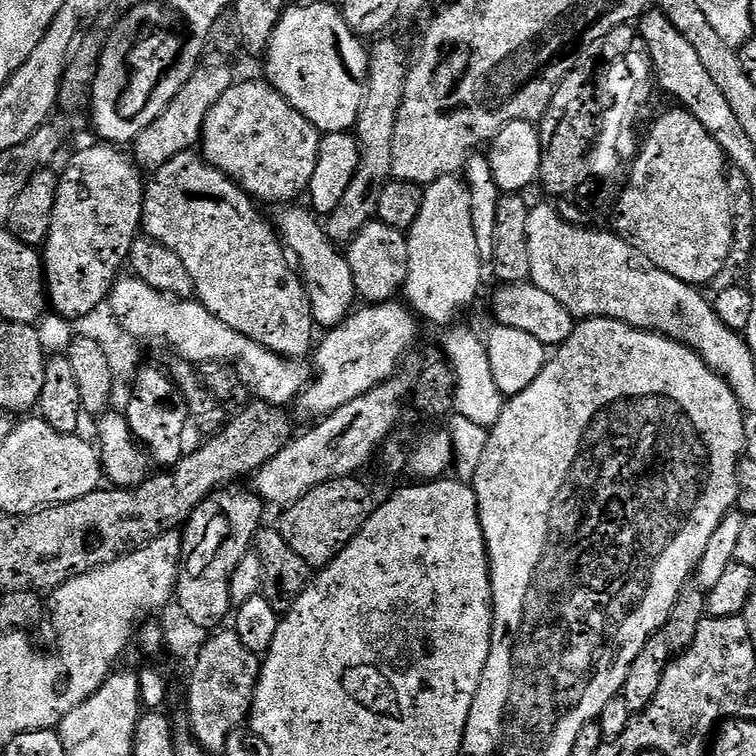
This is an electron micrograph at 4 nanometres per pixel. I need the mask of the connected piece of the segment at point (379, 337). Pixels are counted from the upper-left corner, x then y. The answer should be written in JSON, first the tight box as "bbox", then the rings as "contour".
{"bbox":[298,303,416,418],"contour":[[[396,303],[364,306],[361,312],[353,311],[338,328],[323,333],[324,341],[314,348],[316,360],[311,383],[298,397],[302,411],[314,418],[326,417],[396,374],[401,367],[400,359],[416,344],[416,320]]]}

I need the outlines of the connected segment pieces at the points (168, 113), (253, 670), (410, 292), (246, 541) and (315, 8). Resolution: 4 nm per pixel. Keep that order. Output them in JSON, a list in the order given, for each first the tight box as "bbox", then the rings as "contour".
[{"bbox":[132,51,236,170],"contour":[[[212,51],[205,53],[194,74],[186,82],[186,86],[178,92],[171,106],[136,137],[132,154],[137,165],[146,170],[147,168],[155,170],[168,162],[170,158],[195,147],[203,137],[206,114],[235,82],[236,76],[226,53]]]},{"bbox":[186,630,262,754],"contour":[[[235,630],[220,631],[209,635],[196,664],[191,665],[192,677],[188,680],[186,714],[192,723],[193,734],[208,754],[223,753],[228,735],[249,719],[262,663],[259,655],[242,644]]]},{"bbox":[402,175,482,325],"contour":[[[459,175],[443,176],[424,188],[422,210],[418,222],[407,233],[410,262],[408,277],[402,289],[402,296],[424,320],[432,324],[451,325],[459,308],[464,308],[480,292],[480,267],[482,261],[478,254],[478,238],[474,238],[474,226],[470,218],[470,194],[468,186]]]},{"bbox":[174,487,266,630],"contour":[[[234,487],[213,490],[182,525],[180,576],[176,580],[174,596],[181,608],[186,610],[187,617],[207,630],[215,629],[228,608],[233,607],[230,578],[238,562],[242,562],[242,558],[253,547],[256,533],[262,527],[260,519],[266,509],[265,501],[255,491],[243,492]]]},{"bbox":[266,4,370,133],"contour":[[[300,4],[297,8],[295,6],[289,6],[284,9],[284,17],[278,22],[278,26],[274,32],[274,38],[266,53],[266,61],[268,60],[267,79],[270,81],[272,87],[279,90],[315,128],[320,129],[321,133],[346,132],[355,129],[356,119],[364,105],[364,95],[368,92],[368,58],[370,52],[366,44],[364,48],[364,44],[365,41],[357,36],[353,32],[352,27],[345,22],[344,13],[337,5],[336,8],[332,4]]]}]

